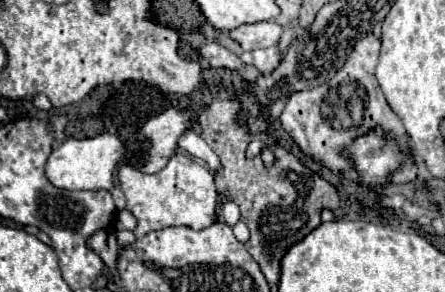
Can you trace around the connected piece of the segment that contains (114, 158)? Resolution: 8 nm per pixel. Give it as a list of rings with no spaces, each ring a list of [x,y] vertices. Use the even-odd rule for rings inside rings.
[[[102,133],[92,139],[66,139],[60,147],[52,151],[52,155],[46,161],[46,177],[52,185],[58,189],[68,189],[68,191],[82,191],[82,189],[106,189],[108,183],[112,183],[114,167],[122,157],[130,155],[130,149],[120,141],[118,135]]]

